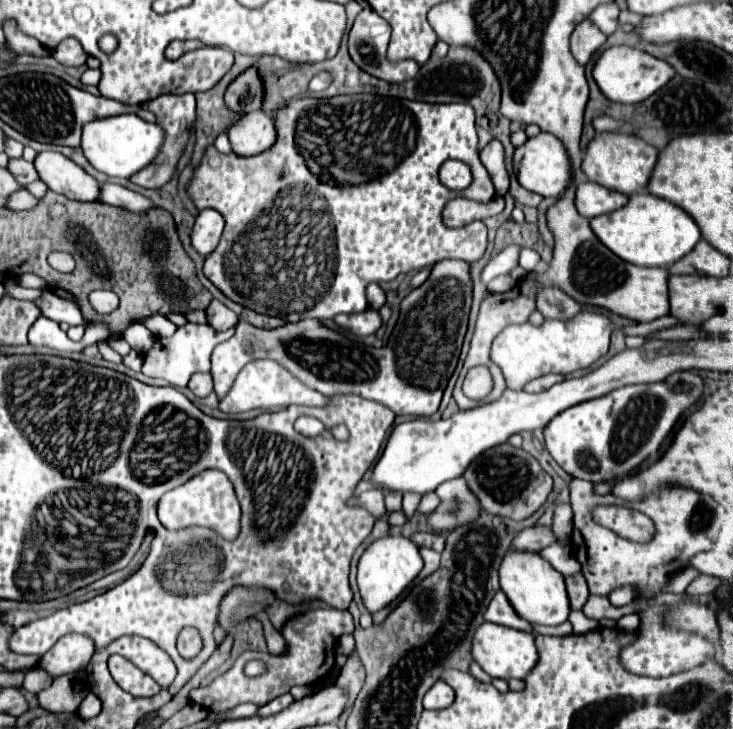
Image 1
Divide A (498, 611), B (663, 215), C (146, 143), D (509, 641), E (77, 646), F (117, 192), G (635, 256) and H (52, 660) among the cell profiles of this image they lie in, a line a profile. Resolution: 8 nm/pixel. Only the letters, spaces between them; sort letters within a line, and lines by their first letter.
A
B G
C
D
E H
F

